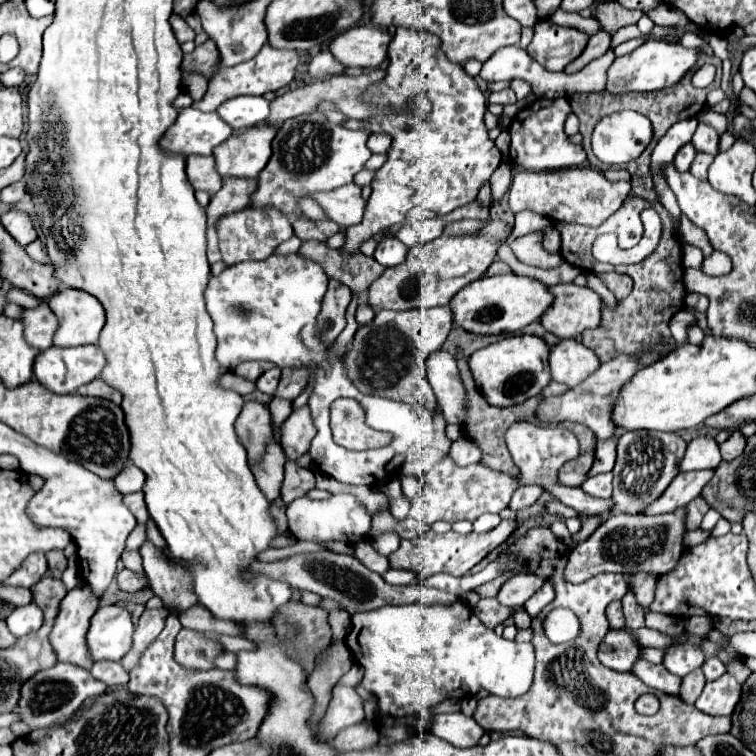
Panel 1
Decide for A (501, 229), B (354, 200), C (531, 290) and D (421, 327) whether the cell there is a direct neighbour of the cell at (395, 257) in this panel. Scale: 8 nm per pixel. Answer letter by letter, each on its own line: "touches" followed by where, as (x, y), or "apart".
A: touches (401, 262)
B: apart
C: apart
D: apart

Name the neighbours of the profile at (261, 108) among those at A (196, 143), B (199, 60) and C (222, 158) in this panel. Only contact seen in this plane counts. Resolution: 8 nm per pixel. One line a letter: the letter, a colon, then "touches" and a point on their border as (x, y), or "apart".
A: touches (226, 121)
B: apart
C: touches (249, 128)

